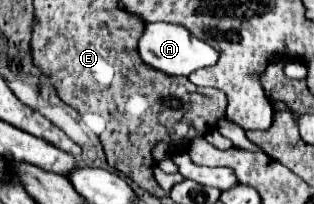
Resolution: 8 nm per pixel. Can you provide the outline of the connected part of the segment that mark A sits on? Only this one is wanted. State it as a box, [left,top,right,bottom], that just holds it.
[139,22,217,76]

